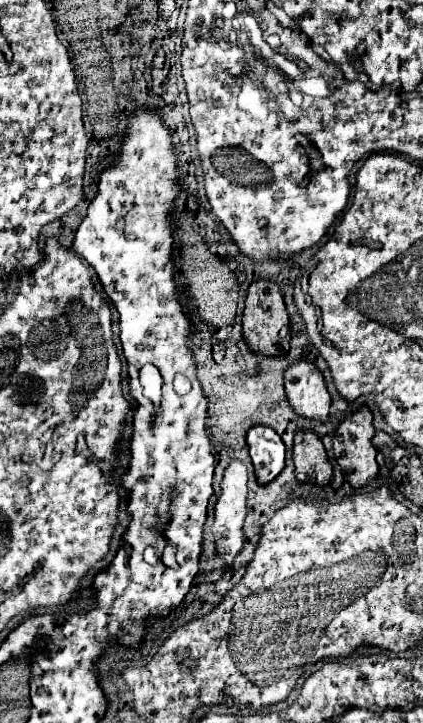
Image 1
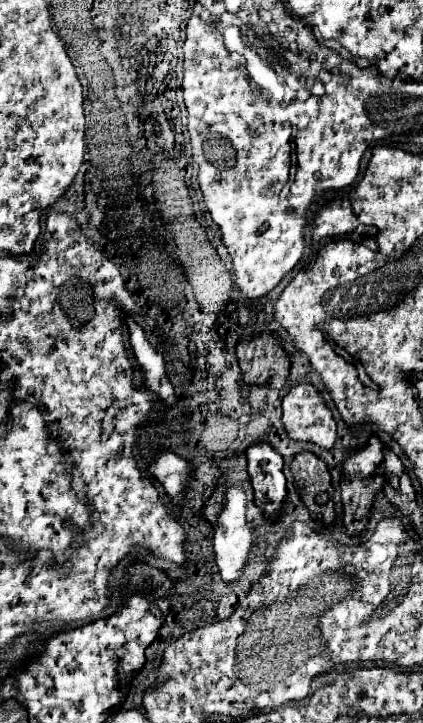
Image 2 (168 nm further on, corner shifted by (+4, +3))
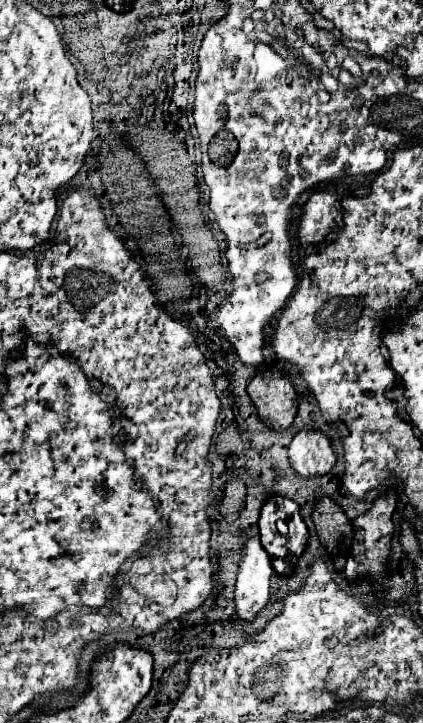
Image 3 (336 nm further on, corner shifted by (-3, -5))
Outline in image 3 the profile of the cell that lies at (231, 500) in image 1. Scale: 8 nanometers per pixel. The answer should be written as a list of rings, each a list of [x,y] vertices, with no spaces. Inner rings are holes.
[[[248,538],[240,550],[238,578],[234,586],[236,612],[244,620],[254,620],[258,610],[270,600],[270,576],[274,574],[270,556],[258,538]]]

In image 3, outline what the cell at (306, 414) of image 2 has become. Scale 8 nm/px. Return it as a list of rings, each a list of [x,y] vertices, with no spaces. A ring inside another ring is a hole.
[[[300,430],[290,442],[290,464],[302,476],[326,474],[336,464],[336,454],[330,438],[322,430]]]

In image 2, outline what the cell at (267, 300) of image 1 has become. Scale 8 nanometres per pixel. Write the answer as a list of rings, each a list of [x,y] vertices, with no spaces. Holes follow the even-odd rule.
[[[259,334],[253,340],[243,340],[237,344],[237,360],[243,372],[243,380],[247,384],[269,386],[269,388],[283,388],[289,376],[289,356],[279,346],[279,340],[273,334]]]

